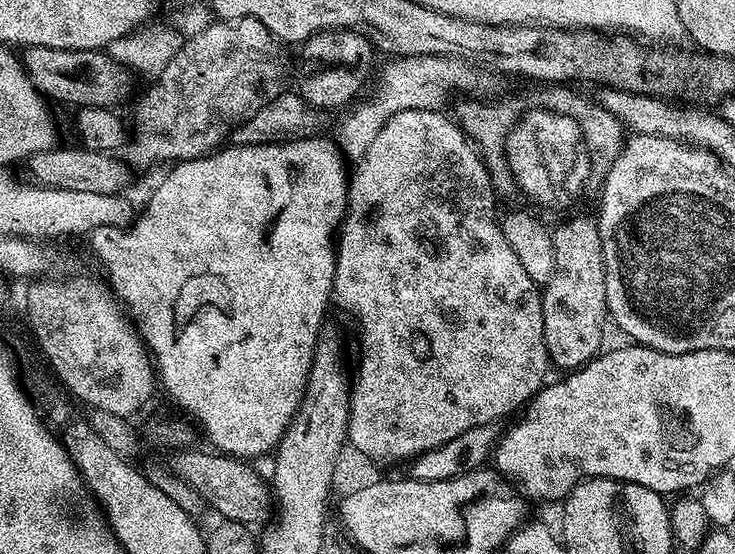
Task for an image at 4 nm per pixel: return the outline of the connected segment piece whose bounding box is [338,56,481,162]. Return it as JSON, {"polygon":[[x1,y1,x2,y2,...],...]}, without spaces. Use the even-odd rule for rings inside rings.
{"polygon":[[401,56,389,59,387,63,376,80,372,97,361,99,340,124,338,148,349,161,362,159,366,150,370,150,374,136,390,117,404,110,439,112,455,92,476,92,480,88,481,73,474,70,473,65,460,60,444,56]]}

